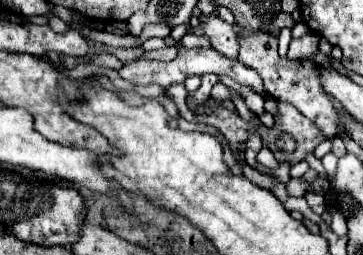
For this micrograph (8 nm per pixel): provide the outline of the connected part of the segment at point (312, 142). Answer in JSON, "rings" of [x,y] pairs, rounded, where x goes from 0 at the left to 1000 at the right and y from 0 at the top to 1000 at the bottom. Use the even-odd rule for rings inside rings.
{"rings":[[[766,404],[766,467],[760,467],[755,498],[744,506],[744,498],[733,498],[733,490],[716,482],[711,529],[716,529],[716,545],[722,545],[722,569],[738,576],[738,584],[755,600],[755,616],[760,616],[766,639],[793,631],[799,647],[837,631],[848,608],[865,600],[865,584],[876,576],[876,561],[887,561],[887,553],[898,545],[898,537],[882,522],[882,506],[871,506],[871,490],[860,490],[860,475],[848,475],[832,443],[821,443],[815,427],[804,427],[804,412],[793,412],[793,404]],[[777,514],[793,514],[793,522],[815,545],[815,561],[821,561],[815,600],[799,600],[799,608],[793,608],[793,600],[749,592],[744,561],[749,561],[749,553],[760,545],[760,529],[777,522]]]}

